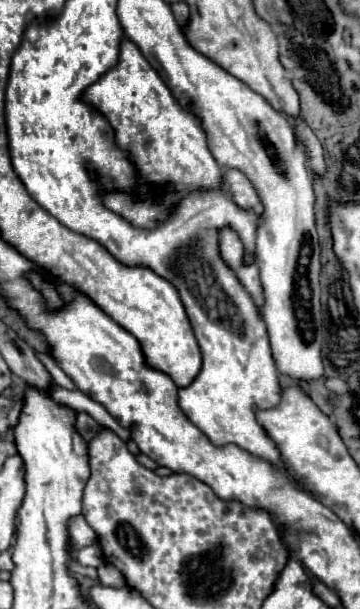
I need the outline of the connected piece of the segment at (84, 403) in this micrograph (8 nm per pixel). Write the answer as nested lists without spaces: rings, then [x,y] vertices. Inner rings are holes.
[[[55,387],[55,389],[53,389],[53,399],[55,399],[55,401],[63,401],[65,405],[73,407],[75,411],[83,411],[83,413],[95,417],[95,421],[99,421],[99,423],[111,427],[125,443],[131,439],[131,435],[127,433],[127,429],[123,429],[123,427],[107,413],[107,409],[105,409],[103,405],[95,403],[95,401],[89,399],[85,393],[81,393],[79,389],[67,391],[67,389],[63,389],[63,387]]]

